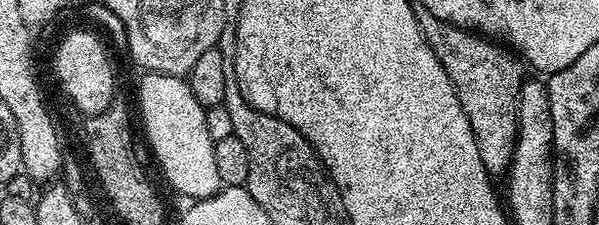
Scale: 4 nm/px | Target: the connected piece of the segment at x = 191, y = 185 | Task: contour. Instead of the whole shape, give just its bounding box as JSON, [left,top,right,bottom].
[138,72,223,201]

